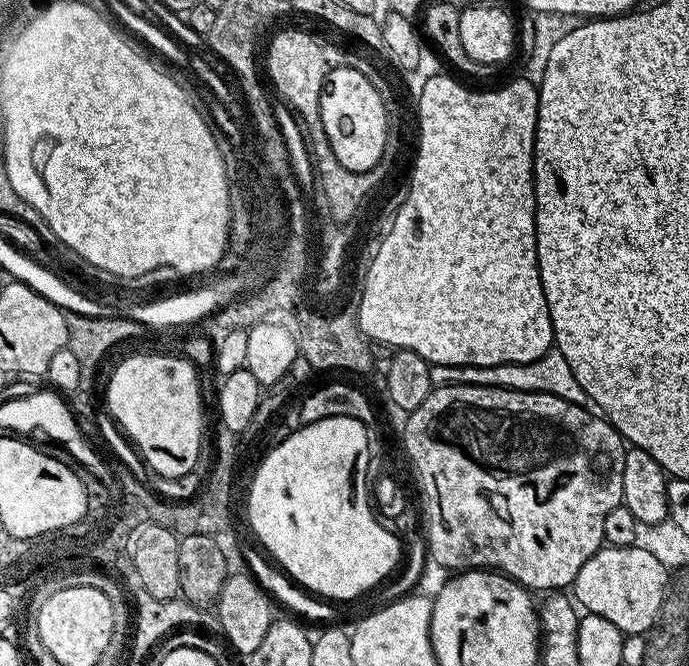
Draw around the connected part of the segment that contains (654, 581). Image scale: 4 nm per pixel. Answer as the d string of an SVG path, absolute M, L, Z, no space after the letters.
M602 546L588 559L586 566L578 570L578 578L570 588L571 591L576 591L575 603L585 613L598 614L598 618L614 622L614 626L618 626L618 630L627 635L639 636L651 632L659 620L669 583L669 569L665 568L662 562L658 562L658 558L650 554L650 550L639 546Z

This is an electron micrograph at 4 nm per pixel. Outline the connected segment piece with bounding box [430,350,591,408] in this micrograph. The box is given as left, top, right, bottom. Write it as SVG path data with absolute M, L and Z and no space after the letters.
M549 350L541 360L529 364L499 364L493 368L474 368L471 366L457 366L454 364L433 364L430 367L430 378L433 385L441 384L491 384L498 388L513 388L519 392L545 392L554 394L579 408L588 408L591 400L578 386L578 378L574 378L574 370L570 370L570 362L562 358L562 354Z

